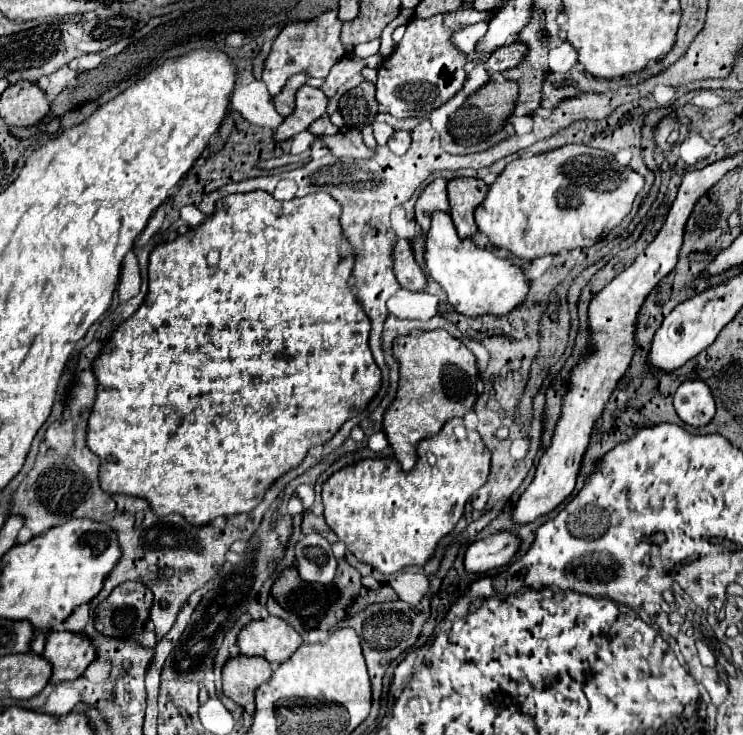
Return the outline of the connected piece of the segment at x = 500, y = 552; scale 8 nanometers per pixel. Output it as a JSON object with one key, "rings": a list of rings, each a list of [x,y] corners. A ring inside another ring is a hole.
{"rings":[[[509,530],[489,534],[473,542],[465,552],[465,568],[469,572],[487,572],[505,566],[521,546],[521,536]]]}

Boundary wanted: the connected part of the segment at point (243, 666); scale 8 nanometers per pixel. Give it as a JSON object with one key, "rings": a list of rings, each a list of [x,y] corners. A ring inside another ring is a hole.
{"rings":[[[259,656],[231,658],[223,668],[223,692],[239,706],[255,702],[255,692],[261,684],[269,682],[273,674],[271,664]]]}

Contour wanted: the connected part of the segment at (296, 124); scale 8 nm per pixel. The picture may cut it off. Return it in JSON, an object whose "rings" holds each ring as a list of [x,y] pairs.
{"rings":[[[301,86],[297,92],[297,106],[291,116],[283,120],[283,124],[275,132],[275,140],[287,140],[293,138],[295,134],[303,132],[309,128],[311,122],[321,118],[327,110],[329,98],[323,94],[321,88],[311,88],[311,86]]]}

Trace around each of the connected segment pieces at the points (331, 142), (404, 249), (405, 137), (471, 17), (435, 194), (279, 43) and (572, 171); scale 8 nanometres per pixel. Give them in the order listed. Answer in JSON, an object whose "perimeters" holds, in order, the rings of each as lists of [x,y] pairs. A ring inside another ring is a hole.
{"perimeters":[[[[345,132],[345,134],[335,134],[335,136],[323,136],[327,142],[329,150],[337,158],[371,158],[373,150],[365,146],[363,136],[357,132]]],[[[397,240],[395,250],[393,250],[393,270],[397,276],[397,282],[401,284],[401,288],[407,290],[425,290],[427,288],[427,278],[421,270],[421,266],[417,264],[411,244],[407,240]]],[[[403,130],[395,132],[387,146],[389,146],[389,150],[391,150],[393,154],[397,154],[397,156],[405,154],[405,152],[409,150],[409,146],[411,146],[411,136],[409,136],[409,132],[403,132]]],[[[465,8],[463,12],[451,12],[451,14],[445,14],[445,22],[447,24],[459,24],[459,26],[469,26],[469,24],[477,24],[477,22],[487,22],[491,20],[493,14],[489,12],[479,12],[479,10],[469,10]]],[[[441,178],[431,182],[415,204],[415,220],[423,228],[423,232],[429,232],[433,212],[447,212],[447,214],[451,212],[449,196],[447,196],[447,182]]],[[[337,10],[333,12],[325,12],[321,16],[317,16],[311,22],[293,22],[287,24],[279,36],[275,38],[271,52],[265,60],[265,68],[263,68],[263,82],[267,84],[267,90],[271,96],[277,96],[287,80],[293,74],[305,72],[313,78],[327,78],[329,70],[343,58],[345,50],[343,44],[339,40],[339,32],[341,32],[341,22],[337,20]]],[[[569,144],[547,154],[517,158],[507,164],[507,168],[489,186],[487,198],[475,212],[475,222],[479,232],[483,232],[495,248],[505,248],[517,258],[531,262],[535,258],[559,254],[563,250],[589,248],[603,240],[631,212],[633,200],[643,190],[643,186],[643,176],[639,176],[629,166],[619,166],[617,160],[605,150],[585,144]]]]}

